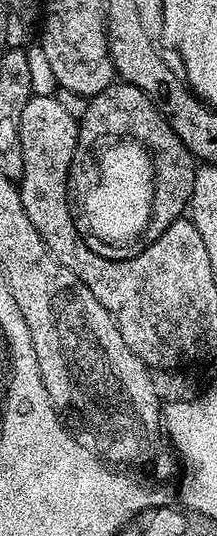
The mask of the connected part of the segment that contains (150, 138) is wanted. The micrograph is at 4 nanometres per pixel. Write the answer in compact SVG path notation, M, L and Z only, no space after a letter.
M115 82L99 96L89 97L78 125L78 149L74 152L73 171L90 172L94 168L94 185L90 189L69 189L74 225L88 250L100 254L100 258L127 260L156 242L156 238L160 238L160 234L164 234L164 230L187 211L195 167L195 157L168 127L153 100L136 86Z

